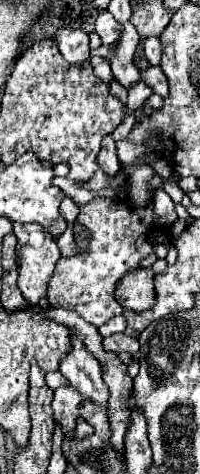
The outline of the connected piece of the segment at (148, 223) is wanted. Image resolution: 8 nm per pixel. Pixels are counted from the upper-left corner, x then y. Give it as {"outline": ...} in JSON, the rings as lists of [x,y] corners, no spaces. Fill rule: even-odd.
{"outline":[[[128,163],[122,165],[122,169],[114,177],[98,169],[92,175],[92,179],[78,181],[78,185],[88,191],[100,191],[110,187],[116,191],[116,195],[94,197],[90,203],[78,205],[80,215],[76,217],[76,223],[88,229],[90,233],[90,237],[86,239],[88,245],[86,249],[80,249],[78,241],[74,239],[76,253],[70,257],[60,257],[60,261],[56,263],[54,277],[48,285],[48,301],[52,307],[58,305],[72,307],[82,319],[86,319],[94,327],[100,327],[108,319],[122,313],[122,305],[114,297],[116,285],[125,274],[139,268],[140,261],[144,257],[154,255],[154,243],[152,243],[154,225],[162,225],[160,217],[154,213],[154,191],[150,187],[154,175],[156,175],[154,169],[146,163],[142,165]],[[134,203],[144,203],[144,205],[134,205]]]}

